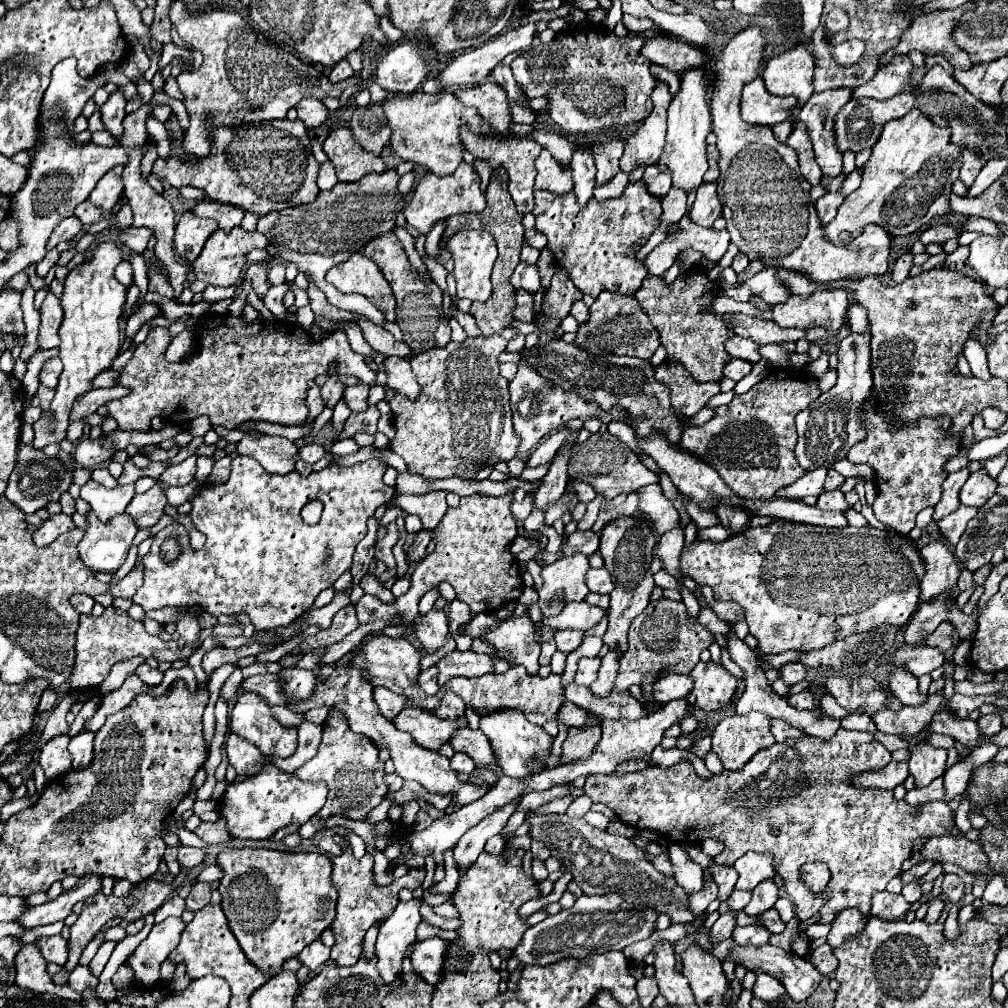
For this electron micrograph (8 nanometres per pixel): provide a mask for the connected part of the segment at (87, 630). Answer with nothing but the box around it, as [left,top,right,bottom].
[70,606,200,688]

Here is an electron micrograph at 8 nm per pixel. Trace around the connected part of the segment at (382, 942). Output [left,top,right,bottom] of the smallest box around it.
[376,898,424,982]

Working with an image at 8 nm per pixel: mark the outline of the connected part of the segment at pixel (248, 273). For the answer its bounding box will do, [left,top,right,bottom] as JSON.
[244,262,270,292]

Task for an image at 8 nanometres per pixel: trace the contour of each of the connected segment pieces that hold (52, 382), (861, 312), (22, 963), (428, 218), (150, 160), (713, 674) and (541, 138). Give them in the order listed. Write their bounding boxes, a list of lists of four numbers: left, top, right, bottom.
[[40,358,62,388],[848,303,868,333],[16,944,82,1004],[404,160,486,234],[140,144,158,179],[688,660,738,710],[530,128,576,166]]

